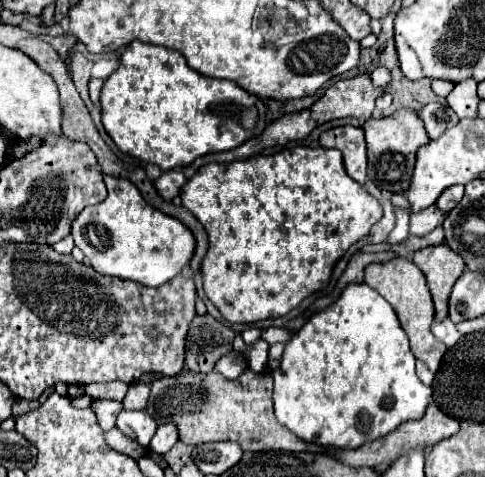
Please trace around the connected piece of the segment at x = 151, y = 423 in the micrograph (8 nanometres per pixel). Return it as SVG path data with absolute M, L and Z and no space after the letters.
M137 410L137 412L121 412L117 416L115 426L129 438L133 438L139 446L147 448L147 444L151 442L151 436L155 434L155 420L151 420L151 416L147 416L147 412Z

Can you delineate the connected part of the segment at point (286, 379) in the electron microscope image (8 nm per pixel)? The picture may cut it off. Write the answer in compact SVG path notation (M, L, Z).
M349 284L333 306L309 318L287 342L281 366L273 372L273 378L277 420L303 442L335 450L359 448L393 432L407 420L417 420L431 398L431 388L415 374L415 356L409 350L409 340L399 326L397 314L367 284Z

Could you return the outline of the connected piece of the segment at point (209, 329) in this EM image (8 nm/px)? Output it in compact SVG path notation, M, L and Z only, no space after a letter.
M203 314L203 316L195 316L189 324L189 332L187 332L187 342L185 342L185 366L191 372L211 372L215 368L215 362L227 352L231 350L231 328L223 326L219 320L215 320L211 314Z

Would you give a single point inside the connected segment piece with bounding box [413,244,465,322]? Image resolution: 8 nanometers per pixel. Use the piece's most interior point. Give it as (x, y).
(441, 267)

